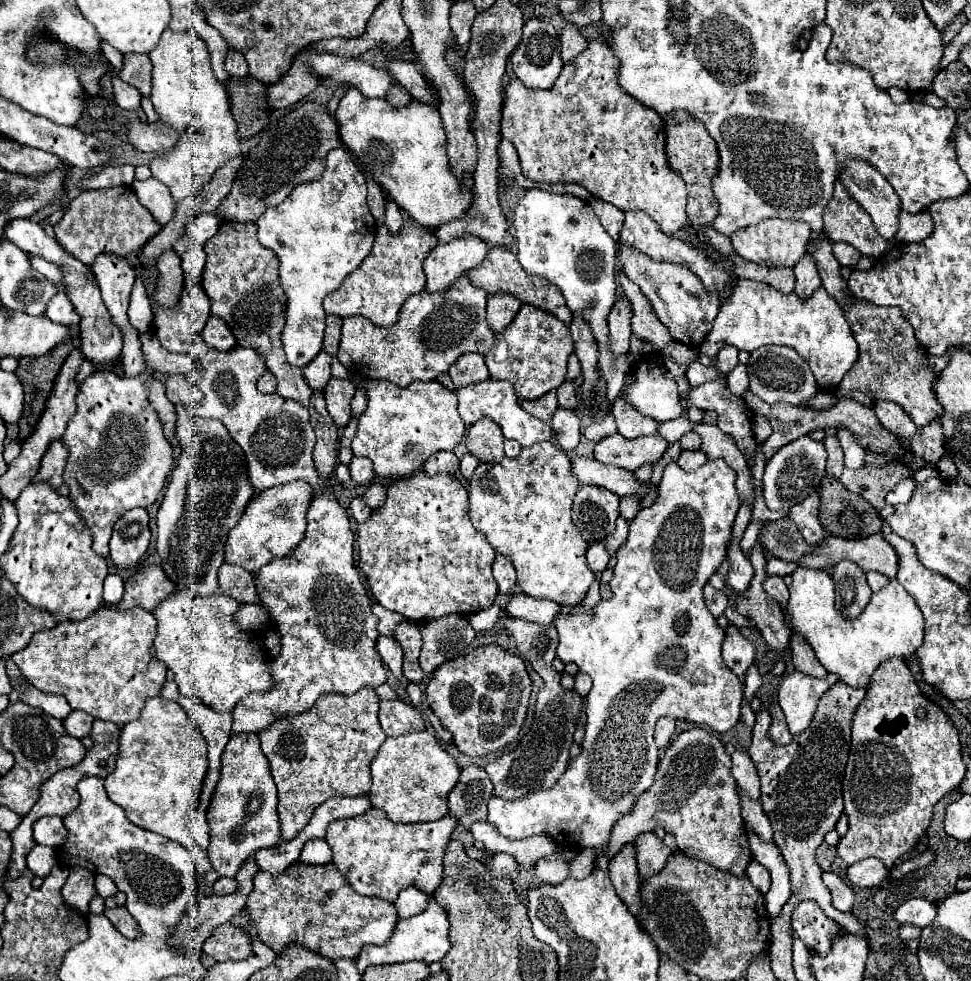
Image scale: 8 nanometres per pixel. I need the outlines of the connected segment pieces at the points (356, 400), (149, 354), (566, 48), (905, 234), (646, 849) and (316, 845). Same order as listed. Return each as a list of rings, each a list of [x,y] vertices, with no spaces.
[[[357,386],[357,392],[355,392],[353,400],[351,400],[351,410],[353,410],[353,416],[361,416],[365,408],[367,408],[367,392],[365,392],[361,386]]]
[[[145,332],[139,336],[143,342],[143,354],[147,360],[147,368],[151,372],[165,372],[165,374],[173,374],[173,372],[191,372],[197,368],[197,360],[193,360],[193,356],[189,354],[173,354],[167,352],[165,348],[161,348],[161,342],[157,340],[157,336],[153,332]]]
[[[569,24],[561,32],[561,60],[563,64],[569,64],[577,54],[581,54],[587,48],[587,40],[581,36],[579,28]]]
[[[927,210],[919,212],[919,214],[911,214],[911,212],[901,212],[899,214],[899,232],[895,236],[895,240],[899,242],[921,242],[927,236],[931,236],[933,232],[933,220],[931,214]]]
[[[643,832],[631,844],[635,848],[635,860],[637,860],[639,878],[643,882],[649,880],[649,876],[655,876],[657,872],[661,872],[661,868],[665,868],[669,856],[673,854],[671,848],[667,848],[663,844],[663,840],[657,838],[655,832]]]
[[[309,840],[301,852],[301,860],[305,864],[329,864],[331,848],[325,840]]]

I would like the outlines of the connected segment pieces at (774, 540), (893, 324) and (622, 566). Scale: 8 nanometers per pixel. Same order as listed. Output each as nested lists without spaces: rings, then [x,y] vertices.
[[[785,516],[781,520],[775,522],[767,522],[761,528],[759,534],[759,544],[765,548],[767,556],[773,558],[781,558],[785,562],[797,562],[801,566],[807,568],[821,568],[821,570],[831,570],[833,566],[837,566],[841,560],[851,560],[855,562],[863,572],[881,572],[889,578],[895,578],[897,574],[897,554],[895,550],[885,542],[885,538],[881,534],[873,534],[869,538],[861,538],[861,540],[845,540],[845,538],[837,538],[827,534],[821,544],[807,544],[799,532],[799,528]]]
[[[823,238],[813,246],[813,258],[817,262],[821,280],[831,298],[839,302],[845,310],[845,318],[851,324],[853,336],[859,344],[859,360],[845,374],[841,384],[835,390],[837,398],[851,398],[853,392],[861,392],[871,400],[891,400],[913,418],[917,426],[925,426],[937,416],[941,416],[941,406],[933,394],[933,378],[935,372],[929,366],[927,352],[917,342],[909,320],[905,320],[901,308],[893,306],[873,306],[865,304],[865,300],[857,300],[851,296],[847,280],[841,276],[841,266],[831,252],[831,242]]]
[[[713,460],[703,464],[701,468],[693,470],[693,472],[683,472],[675,462],[669,464],[663,472],[663,480],[659,484],[659,496],[655,500],[655,504],[651,504],[649,508],[643,508],[631,522],[629,522],[629,536],[623,542],[623,546],[617,550],[617,562],[613,568],[613,578],[609,582],[611,590],[613,590],[613,598],[611,600],[603,600],[601,604],[597,604],[593,614],[579,614],[579,616],[571,616],[571,614],[559,614],[555,620],[555,628],[559,632],[559,646],[557,646],[557,658],[561,658],[563,662],[575,662],[579,666],[581,672],[589,674],[593,678],[593,688],[591,694],[587,694],[585,702],[585,714],[587,714],[587,726],[585,726],[585,740],[581,744],[581,754],[569,762],[567,770],[563,776],[557,780],[557,784],[551,790],[537,790],[527,794],[521,800],[515,802],[505,802],[497,796],[493,796],[489,800],[489,814],[487,814],[487,822],[491,826],[495,826],[499,830],[501,836],[509,838],[509,840],[523,840],[527,836],[533,834],[547,834],[551,836],[559,846],[561,846],[561,836],[565,836],[567,842],[577,844],[579,848],[605,848],[605,844],[609,842],[609,832],[613,828],[613,824],[617,824],[617,820],[621,816],[625,816],[627,812],[633,810],[635,800],[653,784],[653,776],[657,770],[657,762],[659,762],[659,754],[657,754],[657,746],[653,742],[653,728],[657,718],[661,716],[671,716],[671,718],[681,718],[697,724],[697,726],[707,726],[715,732],[727,732],[731,730],[737,722],[739,722],[739,708],[741,708],[741,680],[737,680],[737,676],[725,666],[723,658],[721,658],[721,644],[725,640],[725,630],[717,624],[717,620],[713,618],[713,614],[707,610],[705,600],[703,600],[703,586],[705,586],[710,577],[718,570],[726,556],[726,549],[731,538],[731,528],[733,528],[733,520],[737,516],[737,510],[741,506],[737,490],[735,490],[735,472],[725,464],[725,460]]]

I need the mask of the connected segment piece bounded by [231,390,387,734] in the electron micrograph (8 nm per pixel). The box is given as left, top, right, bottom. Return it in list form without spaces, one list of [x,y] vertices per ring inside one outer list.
[[[313,390],[311,404],[309,404],[309,416],[313,430],[317,434],[317,444],[313,452],[315,468],[321,480],[325,482],[321,494],[317,494],[309,506],[307,512],[307,532],[305,538],[299,542],[295,552],[287,558],[275,560],[267,566],[263,566],[259,572],[253,574],[255,586],[259,592],[259,598],[263,606],[269,610],[271,618],[277,624],[277,630],[281,634],[281,654],[269,662],[269,670],[275,682],[275,688],[265,694],[249,694],[241,698],[235,708],[231,710],[233,716],[233,732],[259,732],[267,728],[277,716],[283,714],[297,714],[309,710],[315,700],[323,692],[341,692],[341,694],[355,694],[363,686],[381,686],[385,678],[385,668],[381,662],[381,656],[377,652],[377,616],[371,612],[371,598],[367,594],[367,588],[361,582],[361,576],[355,568],[355,556],[353,556],[353,542],[355,534],[351,530],[351,520],[345,512],[345,508],[339,506],[337,498],[333,496],[333,488],[329,484],[335,466],[337,466],[337,454],[339,454],[339,430],[335,422],[331,420],[327,408],[323,390]]]

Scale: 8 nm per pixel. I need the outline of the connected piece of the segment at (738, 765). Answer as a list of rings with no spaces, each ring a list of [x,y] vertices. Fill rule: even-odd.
[[[733,752],[731,760],[733,760],[733,776],[735,776],[737,784],[741,784],[741,788],[749,790],[749,794],[753,798],[759,798],[761,796],[759,776],[757,776],[757,770],[755,770],[755,764],[751,762],[751,758],[743,752]]]

